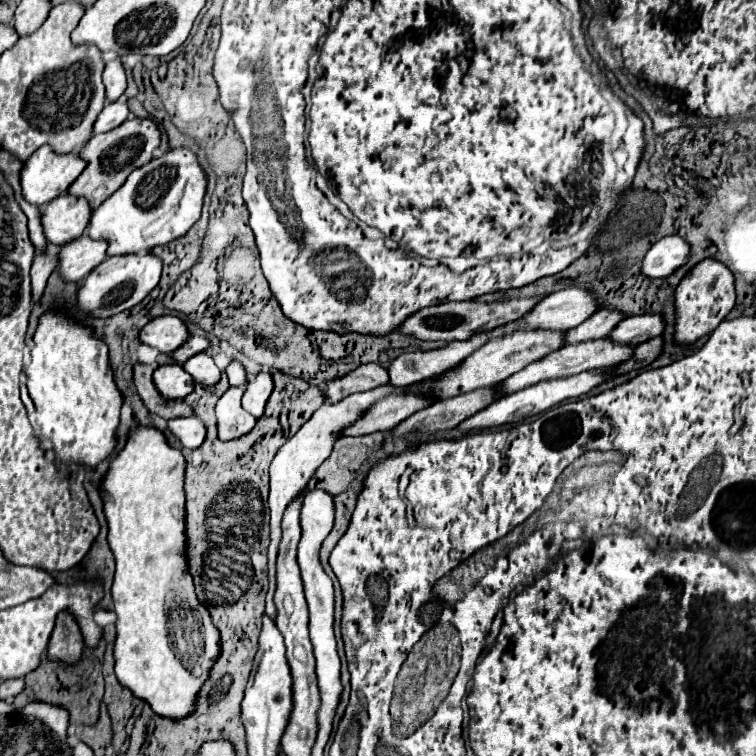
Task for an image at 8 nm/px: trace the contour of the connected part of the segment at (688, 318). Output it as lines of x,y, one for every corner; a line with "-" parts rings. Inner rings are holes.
702,260
676,290
676,340
682,344
696,342
700,336
710,334
734,308
734,276
718,260

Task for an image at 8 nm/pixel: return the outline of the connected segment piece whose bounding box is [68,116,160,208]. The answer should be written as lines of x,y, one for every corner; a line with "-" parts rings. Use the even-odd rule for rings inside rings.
130,116
126,122
116,126
106,134
96,134
82,148
80,156
88,162
86,170
78,176
78,180
68,188
70,194
82,196
88,200
92,208
98,208
106,198
110,198
128,178
134,168
144,166
152,160
152,152
160,146
160,130
150,118

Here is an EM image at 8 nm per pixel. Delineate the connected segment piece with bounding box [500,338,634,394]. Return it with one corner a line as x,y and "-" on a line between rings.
600,338
600,340
588,340
588,342
580,342
580,344
568,344
552,354
548,354
544,360
538,360
536,364
528,364
524,370
516,372
510,376
510,380
500,382
500,392
504,394
512,394
518,392
522,388
528,388
536,382
542,380
552,380
552,378
560,378
560,376
574,376
592,368
600,368
600,366
612,366
612,364
620,364
626,362
628,356
632,356
634,346
626,346
626,344
618,344
612,338

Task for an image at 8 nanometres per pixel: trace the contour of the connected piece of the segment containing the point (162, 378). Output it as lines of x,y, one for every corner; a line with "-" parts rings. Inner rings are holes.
162,364
154,372
154,384
166,400
178,400
194,390
194,378
180,364

